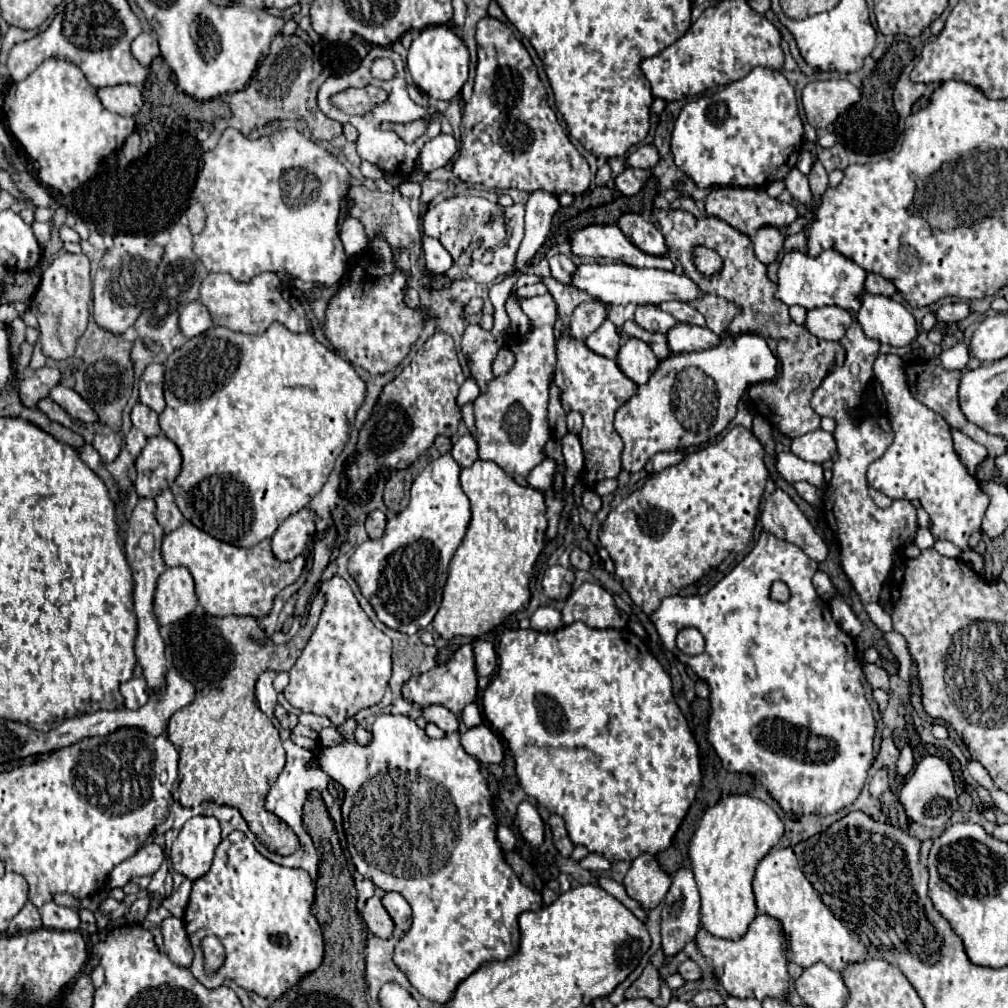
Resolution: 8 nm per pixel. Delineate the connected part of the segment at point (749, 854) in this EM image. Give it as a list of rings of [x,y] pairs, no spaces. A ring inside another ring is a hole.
[[[731,794],[711,806],[689,846],[691,868],[701,894],[701,926],[717,938],[737,940],[757,916],[751,880],[763,856],[779,844],[783,836],[779,814],[763,800],[749,794]]]

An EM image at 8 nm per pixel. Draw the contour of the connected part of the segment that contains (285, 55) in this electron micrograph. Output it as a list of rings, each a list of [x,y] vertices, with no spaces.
[[[275,36],[271,42],[271,50],[267,54],[267,58],[257,66],[253,78],[249,80],[249,84],[231,94],[229,106],[233,116],[229,120],[219,120],[215,130],[211,132],[209,140],[205,142],[205,150],[211,150],[217,146],[217,140],[221,138],[225,128],[237,128],[239,132],[243,132],[245,136],[271,122],[271,120],[305,120],[307,126],[313,130],[313,138],[315,140],[333,140],[341,134],[341,124],[327,118],[319,106],[317,106],[317,90],[319,84],[323,84],[323,80],[327,78],[327,72],[319,72],[317,70],[317,62],[315,62],[315,54],[313,48],[303,42],[299,36]]]

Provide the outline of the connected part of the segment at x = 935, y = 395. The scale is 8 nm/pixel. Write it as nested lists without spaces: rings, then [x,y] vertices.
[[[931,356],[931,358],[929,358],[927,362],[923,362],[923,364],[909,364],[909,366],[905,368],[905,376],[907,376],[907,384],[909,384],[911,394],[913,394],[919,402],[923,402],[925,406],[929,406],[933,412],[941,414],[941,416],[951,424],[951,428],[955,428],[955,430],[963,432],[965,436],[969,436],[971,440],[983,444],[983,446],[987,448],[987,452],[989,452],[989,458],[1001,456],[1001,454],[1005,452],[1005,440],[1003,440],[1001,436],[987,434],[985,430],[981,430],[979,426],[971,424],[971,422],[963,416],[963,412],[961,412],[961,408],[959,408],[959,400],[957,400],[957,388],[959,388],[959,380],[961,380],[961,370],[945,370],[945,368],[941,366],[941,362],[939,362],[939,356]]]

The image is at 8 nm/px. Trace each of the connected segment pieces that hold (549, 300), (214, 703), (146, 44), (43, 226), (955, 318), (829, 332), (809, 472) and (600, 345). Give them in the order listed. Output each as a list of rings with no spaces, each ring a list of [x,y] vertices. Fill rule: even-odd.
[[[551,294],[521,298],[521,310],[531,318],[533,330],[525,340],[515,340],[515,366],[507,376],[493,378],[485,392],[473,402],[479,458],[491,460],[503,468],[511,478],[527,476],[527,462],[537,466],[543,460],[543,448],[551,438],[551,428],[547,424],[547,402],[549,402],[549,376],[555,370],[555,338],[553,322],[557,314],[557,304]]]
[[[317,594],[311,602],[307,628],[279,646],[251,616],[215,618],[193,612],[173,624],[169,634],[173,666],[195,686],[195,700],[177,710],[167,724],[169,740],[179,748],[179,786],[174,799],[181,806],[217,802],[237,808],[249,830],[281,856],[297,852],[299,840],[284,821],[265,810],[265,796],[285,766],[285,750],[277,728],[257,706],[255,682],[265,670],[281,672],[295,664],[317,626],[323,602],[325,596]]]
[[[143,32],[141,36],[135,38],[131,50],[133,50],[135,58],[137,58],[143,66],[149,66],[151,60],[153,60],[155,56],[159,56],[159,44],[157,44],[157,40],[155,40],[153,34],[147,34],[147,32]]]
[[[33,222],[31,228],[33,228],[33,234],[41,246],[51,238],[51,224],[49,222]]]
[[[951,302],[951,304],[943,304],[937,310],[937,320],[939,322],[959,322],[963,318],[967,318],[971,314],[969,304],[967,302]]]
[[[823,306],[807,312],[807,330],[823,340],[841,340],[851,326],[853,316],[839,306]]]
[[[783,452],[777,456],[777,468],[779,474],[789,482],[795,484],[799,480],[805,480],[817,488],[825,486],[825,478],[823,478],[823,466],[821,464],[813,464],[813,462],[805,462],[801,458],[797,458],[791,452]]]
[[[605,320],[589,338],[587,338],[587,348],[593,350],[599,356],[605,358],[615,358],[619,348],[621,348],[621,336],[617,332],[617,326],[611,320]]]

